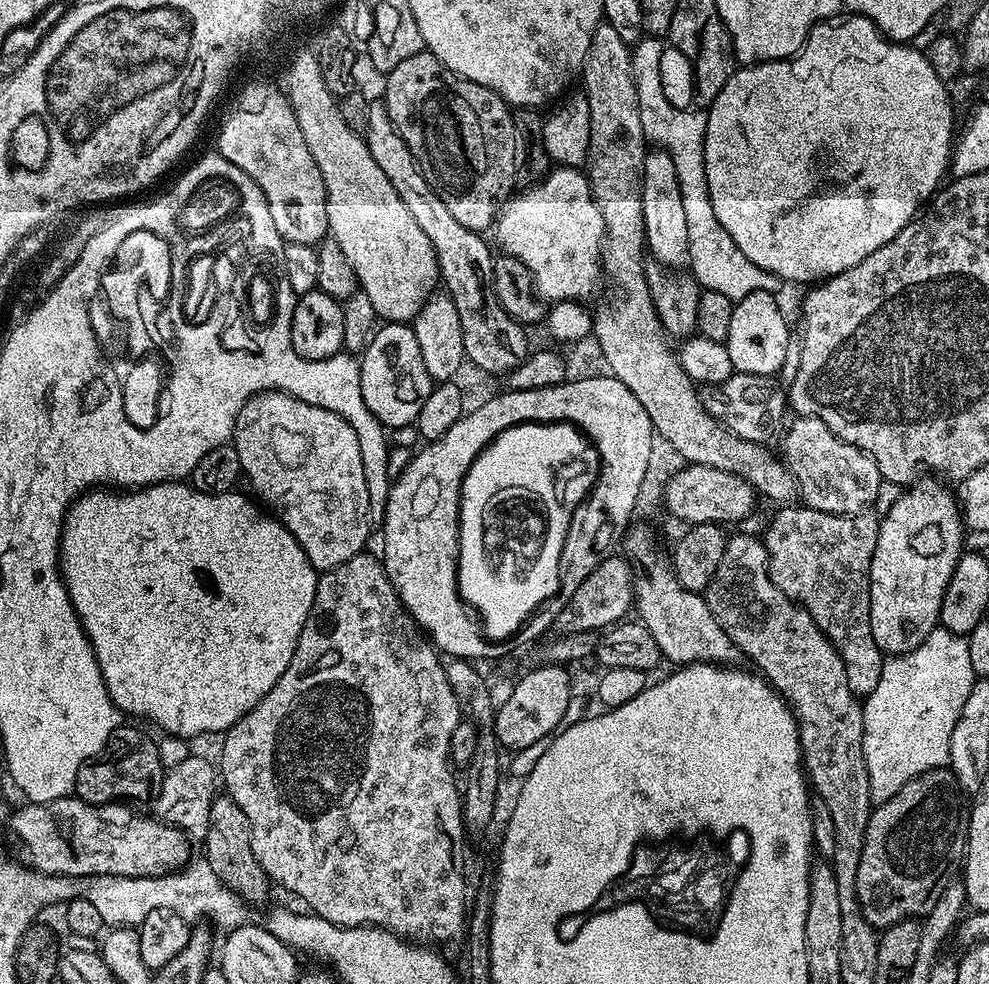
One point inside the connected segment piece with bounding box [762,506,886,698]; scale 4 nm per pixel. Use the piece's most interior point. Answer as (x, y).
(821, 560)

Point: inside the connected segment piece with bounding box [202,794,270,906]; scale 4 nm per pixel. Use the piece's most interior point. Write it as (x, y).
(228, 848)

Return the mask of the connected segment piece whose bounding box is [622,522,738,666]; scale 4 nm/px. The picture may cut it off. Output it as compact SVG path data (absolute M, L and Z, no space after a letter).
M633 523L622 537L622 555L632 567L632 591L634 593L634 612L637 612L639 623L654 634L654 642L658 642L658 650L665 661L672 666L687 666L690 664L715 664L727 665L728 660L738 656L736 643L718 626L714 614L710 614L710 606L704 601L700 592L692 592L686 589L676 580L675 570L671 559L660 549L656 536L644 524Z

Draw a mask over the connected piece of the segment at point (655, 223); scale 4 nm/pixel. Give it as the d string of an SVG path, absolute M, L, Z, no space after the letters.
M652 150L644 157L642 182L642 218L644 219L644 239L651 259L665 268L680 270L688 264L690 234L686 226L686 209L682 206L682 190L678 182L678 170L665 152Z

